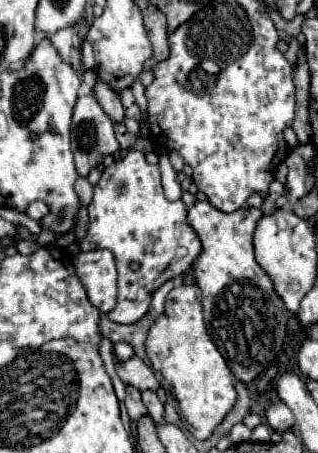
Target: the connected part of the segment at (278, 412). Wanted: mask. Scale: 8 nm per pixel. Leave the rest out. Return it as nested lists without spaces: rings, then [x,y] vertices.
[[[275,402],[275,404],[271,404],[267,408],[267,422],[269,422],[269,426],[273,430],[283,432],[283,430],[289,430],[293,426],[295,418],[293,418],[291,410],[283,402]]]

